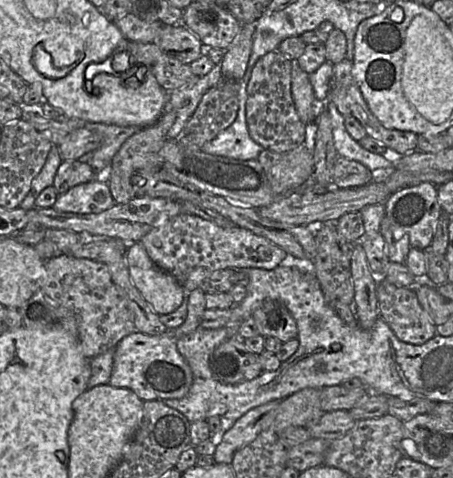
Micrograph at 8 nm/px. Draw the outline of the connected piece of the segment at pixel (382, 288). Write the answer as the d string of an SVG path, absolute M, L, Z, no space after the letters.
M377 279L376 291L379 316L400 341L413 345L422 345L436 335L436 326L429 314L420 305L414 288L397 287L387 280Z

